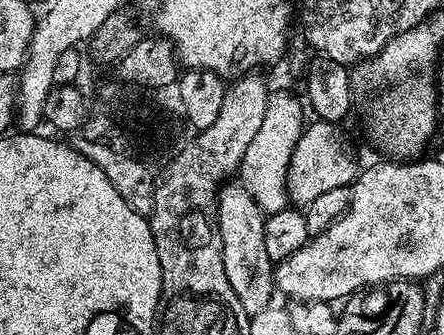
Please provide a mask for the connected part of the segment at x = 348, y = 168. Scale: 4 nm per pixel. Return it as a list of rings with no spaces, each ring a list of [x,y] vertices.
[[[312,120],[304,128],[295,144],[287,172],[288,198],[297,205],[306,205],[341,187],[348,188],[359,174],[355,149],[343,131],[344,126],[334,121]]]

